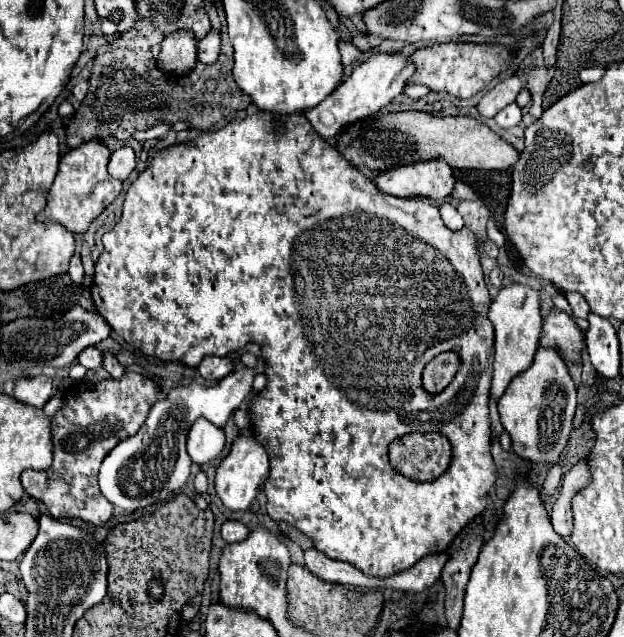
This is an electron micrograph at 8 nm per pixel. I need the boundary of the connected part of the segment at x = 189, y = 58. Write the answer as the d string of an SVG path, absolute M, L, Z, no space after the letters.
M176 30L174 34L168 34L162 40L162 50L158 56L158 66L164 72L186 76L196 66L196 54L198 54L198 40L188 30Z

